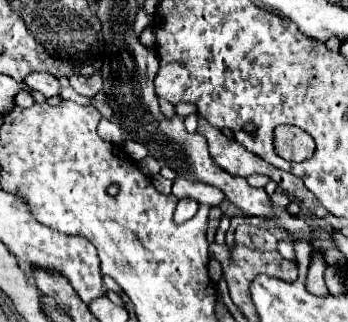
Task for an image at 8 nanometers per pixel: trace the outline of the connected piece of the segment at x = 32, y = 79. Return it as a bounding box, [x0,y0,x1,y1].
[26,71,60,97]

